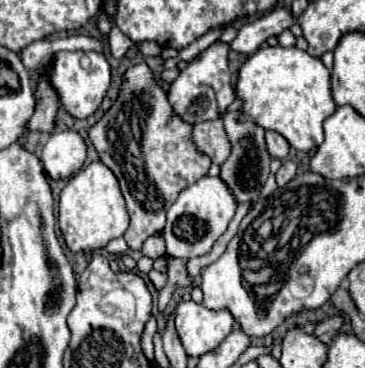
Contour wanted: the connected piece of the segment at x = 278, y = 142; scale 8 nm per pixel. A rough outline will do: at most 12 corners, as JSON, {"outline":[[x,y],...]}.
{"outline":[[275,131],[265,133],[267,151],[275,159],[289,155],[289,143]]}

